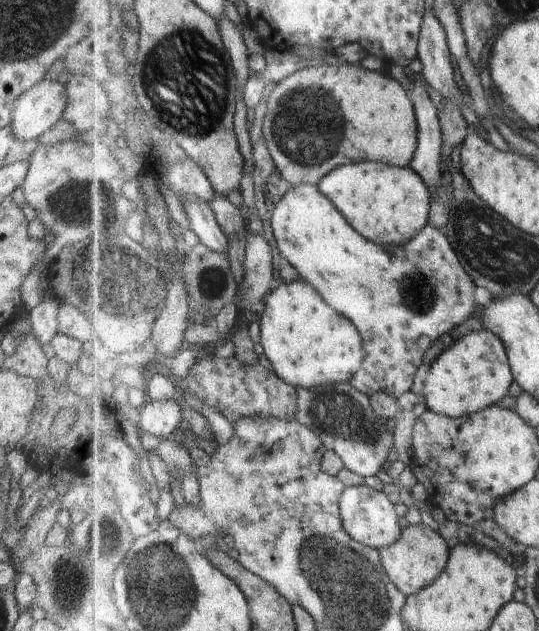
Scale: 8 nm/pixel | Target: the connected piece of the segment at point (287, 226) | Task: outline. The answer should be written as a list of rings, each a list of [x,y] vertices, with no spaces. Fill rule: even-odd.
[[[298,185],[276,208],[273,228],[283,257],[294,264],[302,278],[314,281],[316,289],[328,297],[330,305],[336,305],[340,313],[352,317],[360,333],[364,334],[367,359],[364,360],[364,369],[356,373],[350,382],[369,396],[386,391],[388,395],[400,399],[404,391],[410,391],[430,347],[440,337],[466,323],[478,307],[477,285],[472,274],[460,261],[448,234],[431,223],[406,245],[380,245],[360,235],[359,230],[348,221],[335,202],[322,193],[319,186]]]

